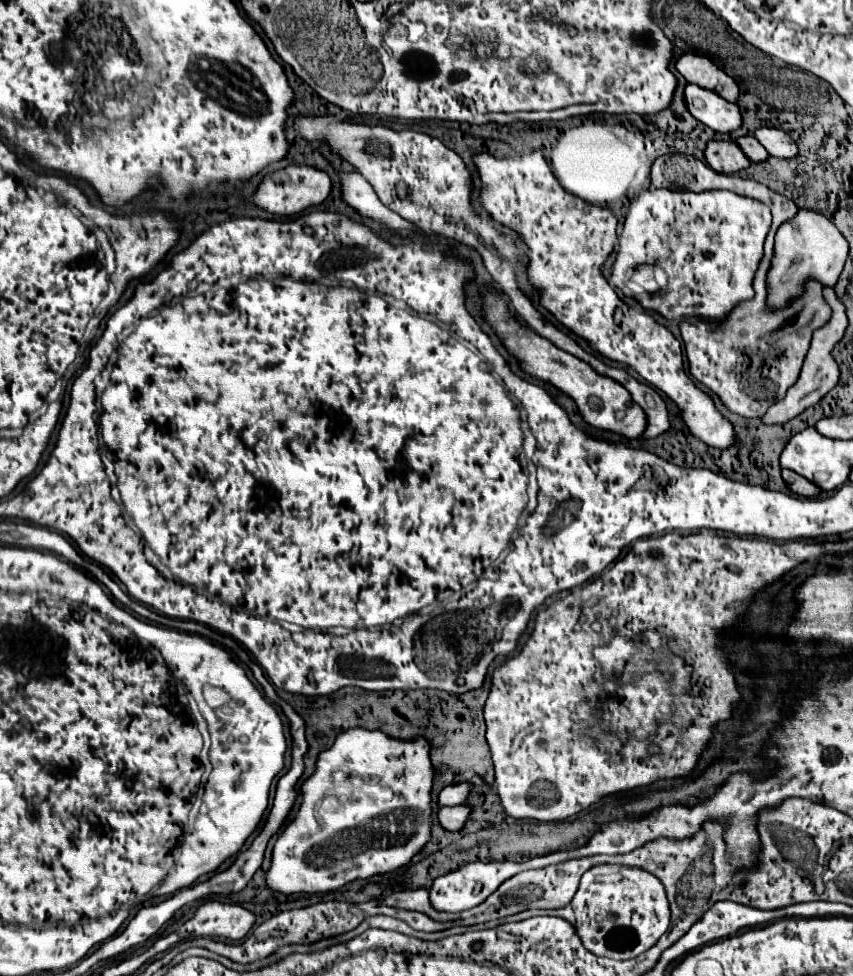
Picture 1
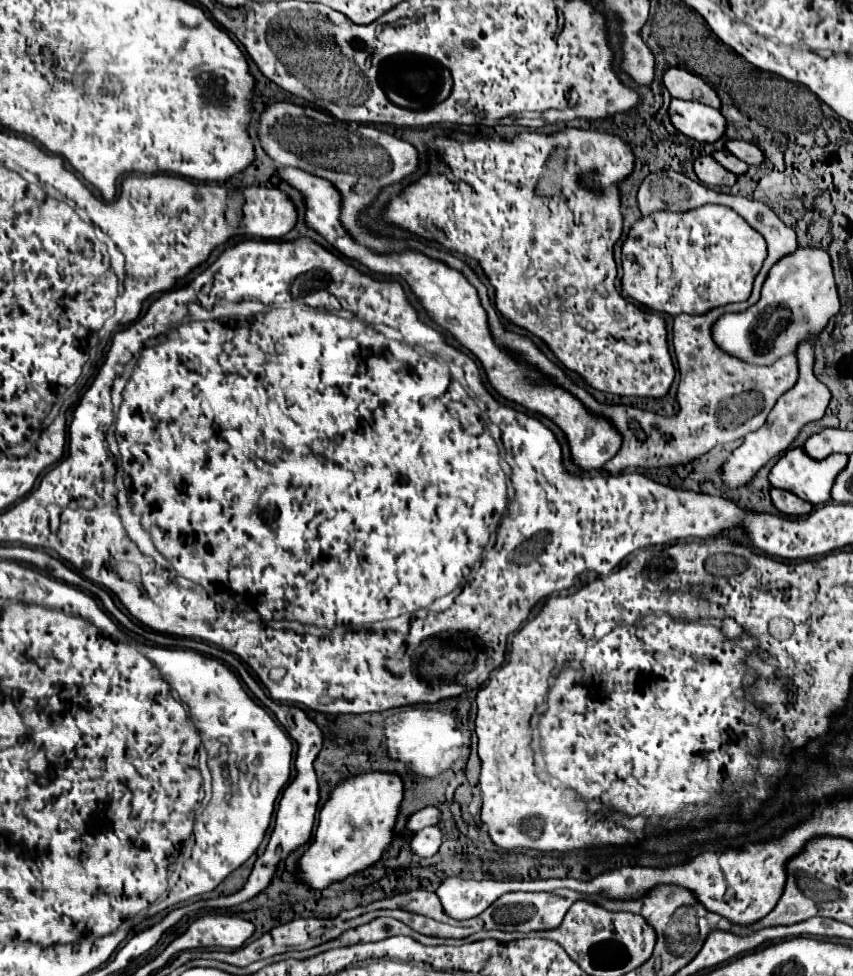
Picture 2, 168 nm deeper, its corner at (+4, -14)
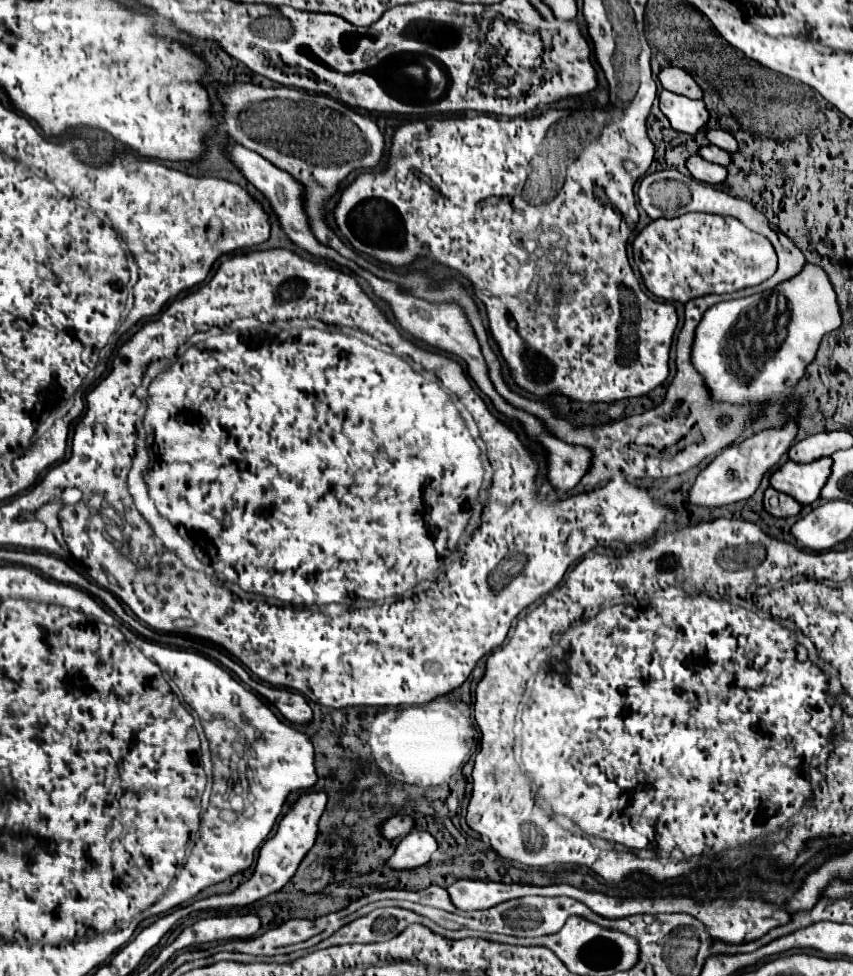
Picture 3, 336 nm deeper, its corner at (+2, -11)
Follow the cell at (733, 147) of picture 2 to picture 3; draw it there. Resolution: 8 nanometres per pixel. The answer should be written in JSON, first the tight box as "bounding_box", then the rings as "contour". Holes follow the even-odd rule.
{"bounding_box":[706,129,738,153],"contour":[[[710,129],[710,131],[706,131],[706,139],[708,139],[712,145],[716,145],[716,147],[720,147],[720,149],[728,151],[728,153],[734,153],[734,151],[738,149],[736,139],[734,139],[734,137],[732,137],[728,131]]]}

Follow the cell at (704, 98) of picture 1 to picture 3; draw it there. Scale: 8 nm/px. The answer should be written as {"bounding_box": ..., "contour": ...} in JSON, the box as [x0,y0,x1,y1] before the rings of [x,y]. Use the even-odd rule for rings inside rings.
{"bounding_box":[660,91,708,133],"contour":[[[670,91],[660,93],[660,111],[668,117],[670,125],[682,133],[698,133],[708,123],[708,111],[704,101],[674,95]]]}

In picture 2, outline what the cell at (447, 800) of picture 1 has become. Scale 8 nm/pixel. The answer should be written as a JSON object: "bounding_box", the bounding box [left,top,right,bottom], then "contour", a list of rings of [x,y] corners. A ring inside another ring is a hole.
{"bounding_box":[406,806,440,832],"contour":[[[426,806],[424,810],[420,810],[420,812],[416,812],[416,814],[410,816],[406,828],[410,832],[418,832],[418,830],[422,830],[426,826],[438,824],[438,820],[440,820],[440,810],[436,806]]]}

